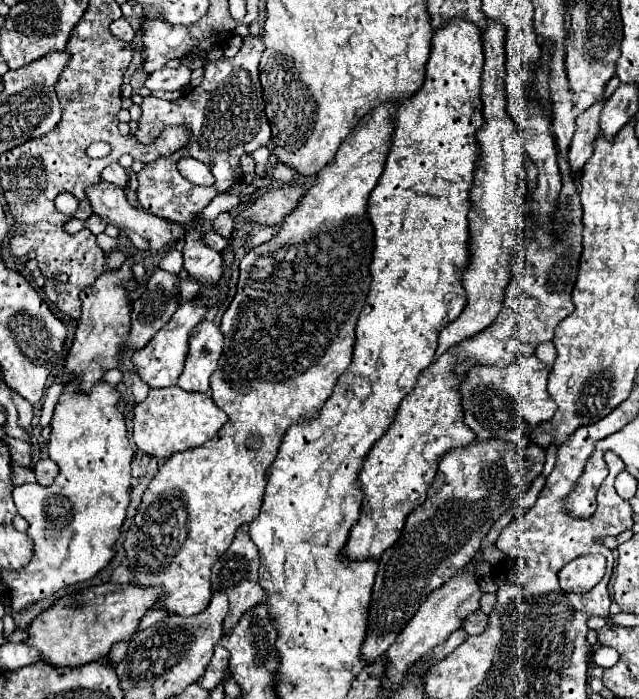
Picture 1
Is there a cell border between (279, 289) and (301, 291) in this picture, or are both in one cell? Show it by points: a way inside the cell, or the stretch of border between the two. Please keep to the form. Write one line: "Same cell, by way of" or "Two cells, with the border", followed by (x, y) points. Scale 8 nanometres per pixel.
Same cell, by way of (290, 294)

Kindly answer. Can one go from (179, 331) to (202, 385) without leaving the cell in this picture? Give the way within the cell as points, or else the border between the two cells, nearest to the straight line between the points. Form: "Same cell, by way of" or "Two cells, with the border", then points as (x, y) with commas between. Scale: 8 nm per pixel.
Two cells, with the border (177, 384), (179, 375), (183, 372), (184, 369), (186, 354), (188, 351), (188, 340), (190, 337), (190, 332), (202, 320), (206, 318)

